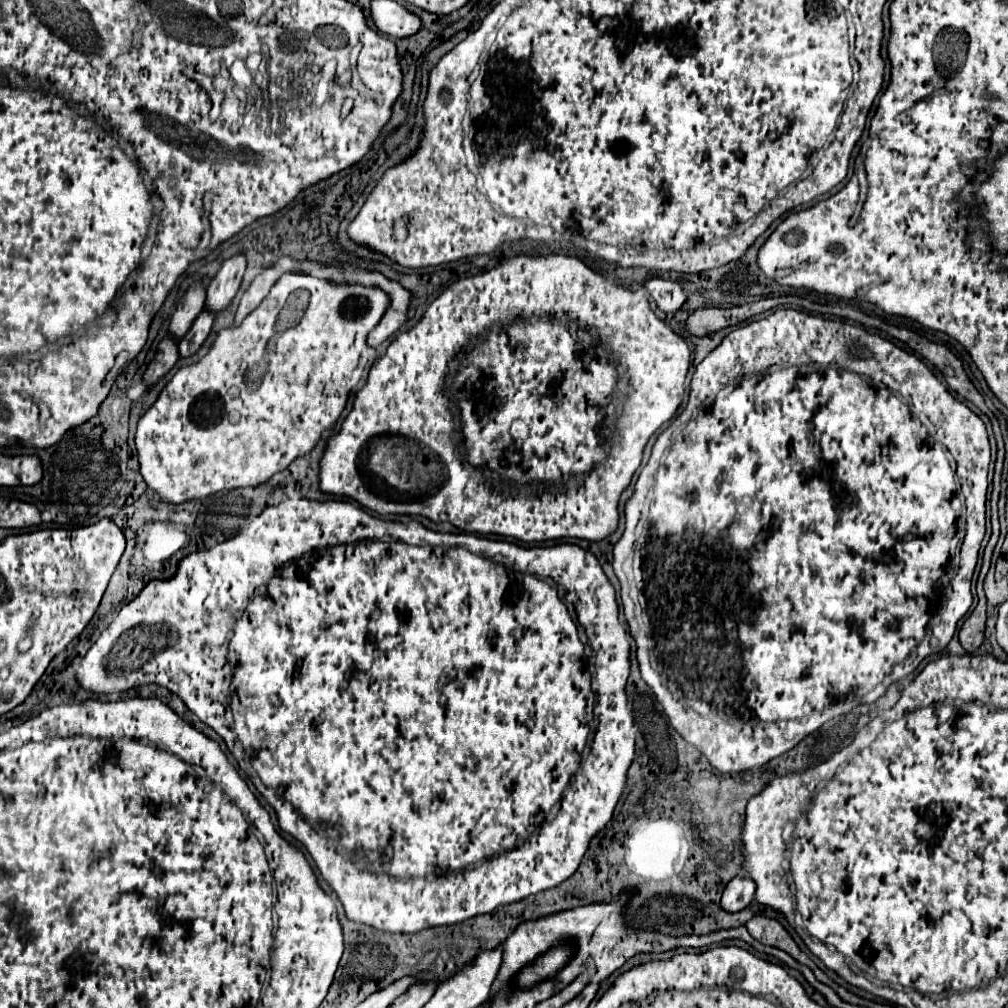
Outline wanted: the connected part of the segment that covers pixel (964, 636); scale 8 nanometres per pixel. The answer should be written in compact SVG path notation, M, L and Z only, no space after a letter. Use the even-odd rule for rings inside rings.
M979 600L971 616L963 622L959 630L959 642L965 648L965 652L975 652L983 642L983 630L985 630L985 600Z

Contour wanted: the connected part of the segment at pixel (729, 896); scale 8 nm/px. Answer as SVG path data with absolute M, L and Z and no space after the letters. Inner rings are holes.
M735 876L725 892L723 892L723 898L721 898L721 908L725 912L741 912L743 908L747 908L751 904L755 896L755 884L753 880L745 880L743 876Z

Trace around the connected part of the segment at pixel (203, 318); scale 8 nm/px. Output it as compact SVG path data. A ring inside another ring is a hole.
M201 312L195 318L191 330L179 342L179 356L181 358L187 358L187 356L195 354L201 348L201 344L207 340L207 336L211 332L211 324L213 324L213 314L211 312Z

